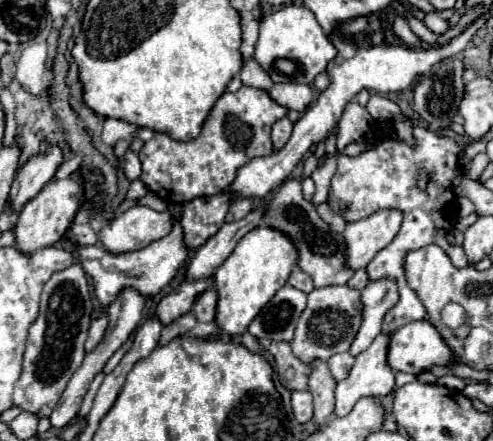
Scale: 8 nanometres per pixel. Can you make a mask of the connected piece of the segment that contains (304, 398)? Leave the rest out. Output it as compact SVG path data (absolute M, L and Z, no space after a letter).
M294 390L292 392L292 410L298 422L308 422L312 418L312 394L308 390Z

